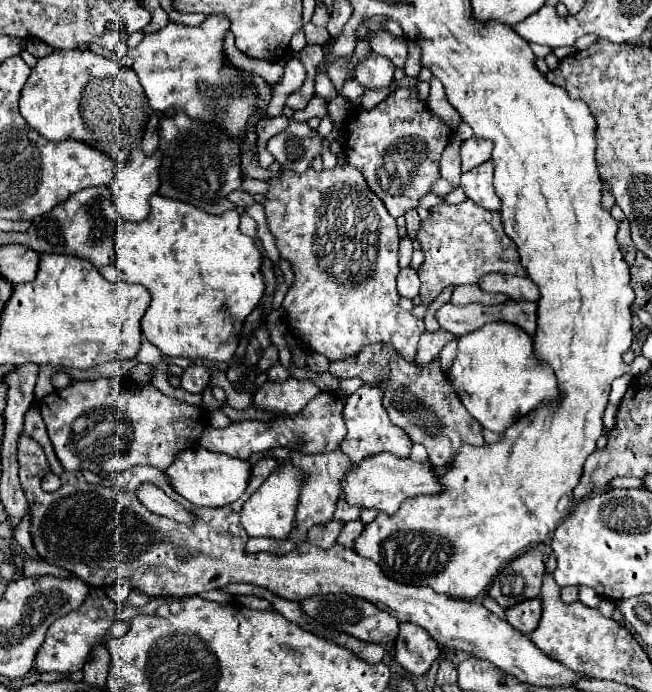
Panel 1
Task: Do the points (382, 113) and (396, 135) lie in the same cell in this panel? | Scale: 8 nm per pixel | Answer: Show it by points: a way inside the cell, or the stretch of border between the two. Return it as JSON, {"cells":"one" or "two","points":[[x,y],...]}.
{"cells":"one","points":[[393,136]]}

